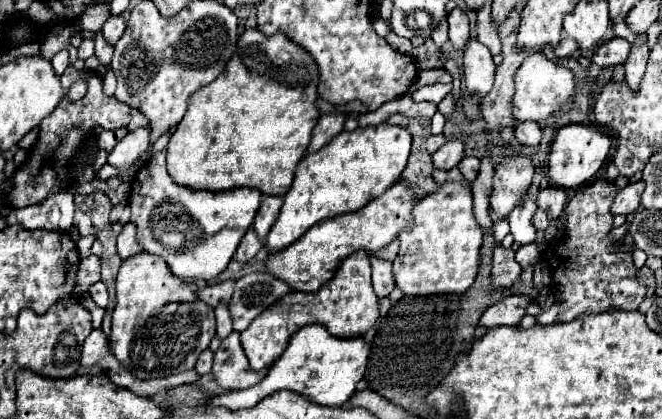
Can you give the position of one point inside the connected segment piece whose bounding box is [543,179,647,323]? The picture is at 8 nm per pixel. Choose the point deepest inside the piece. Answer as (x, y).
(599, 276)

